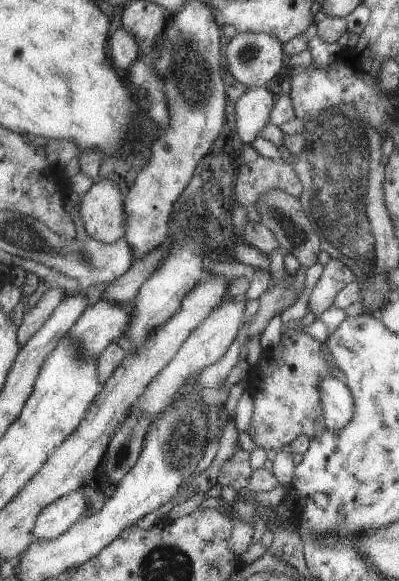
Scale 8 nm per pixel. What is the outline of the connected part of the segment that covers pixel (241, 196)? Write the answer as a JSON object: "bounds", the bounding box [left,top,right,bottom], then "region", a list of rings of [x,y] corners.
{"bounds":[232,155,302,222],"region":[[[259,155],[255,160],[239,167],[232,200],[246,208],[247,221],[259,222],[255,201],[260,192],[280,188],[287,194],[301,198],[302,181],[298,179],[292,164],[283,159],[268,159]]]}

